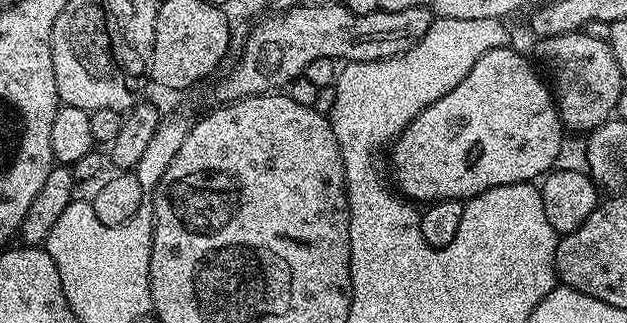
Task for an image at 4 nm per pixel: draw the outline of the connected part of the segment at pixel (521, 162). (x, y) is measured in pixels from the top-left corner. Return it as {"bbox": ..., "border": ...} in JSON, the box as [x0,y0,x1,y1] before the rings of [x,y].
{"bbox":[391,47,563,202],"border":[[[509,47],[486,48],[489,50],[470,69],[468,66],[467,72],[452,91],[415,115],[413,122],[393,142],[391,177],[397,180],[396,188],[410,202],[464,202],[491,187],[520,181],[536,182],[558,164],[563,126],[554,94],[546,78],[544,81],[537,74],[536,67],[523,54],[505,48]]]}

